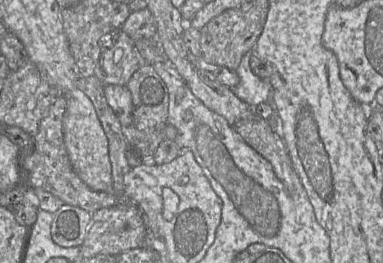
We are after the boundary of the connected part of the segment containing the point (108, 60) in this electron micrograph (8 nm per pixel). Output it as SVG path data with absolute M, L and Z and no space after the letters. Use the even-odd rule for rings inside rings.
M121 32L111 48L101 50L94 75L103 85L126 86L142 63L132 40Z

